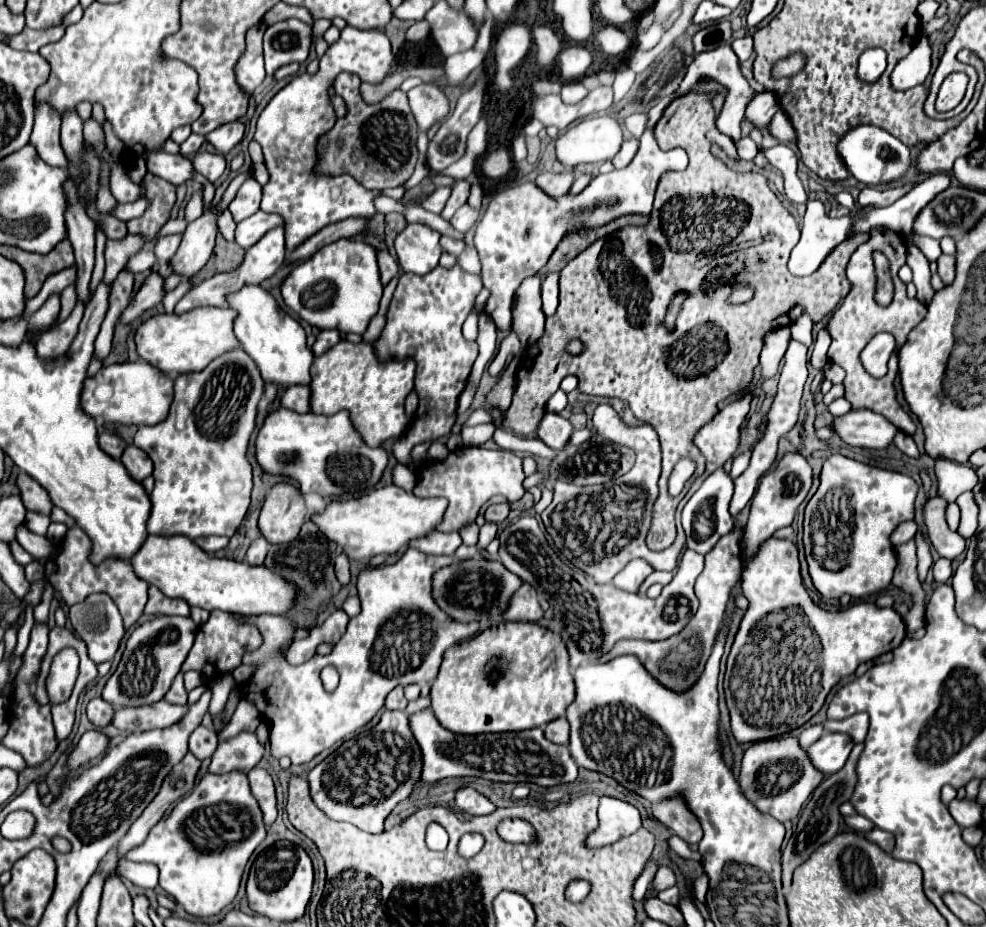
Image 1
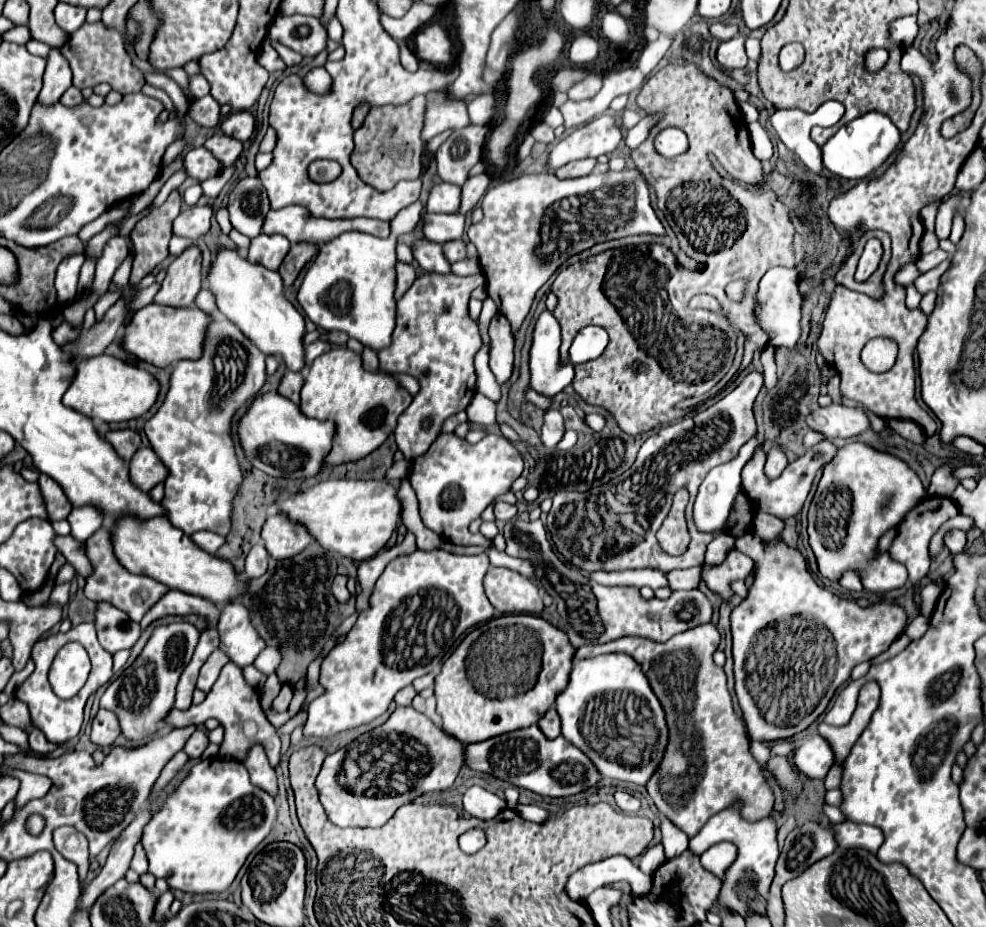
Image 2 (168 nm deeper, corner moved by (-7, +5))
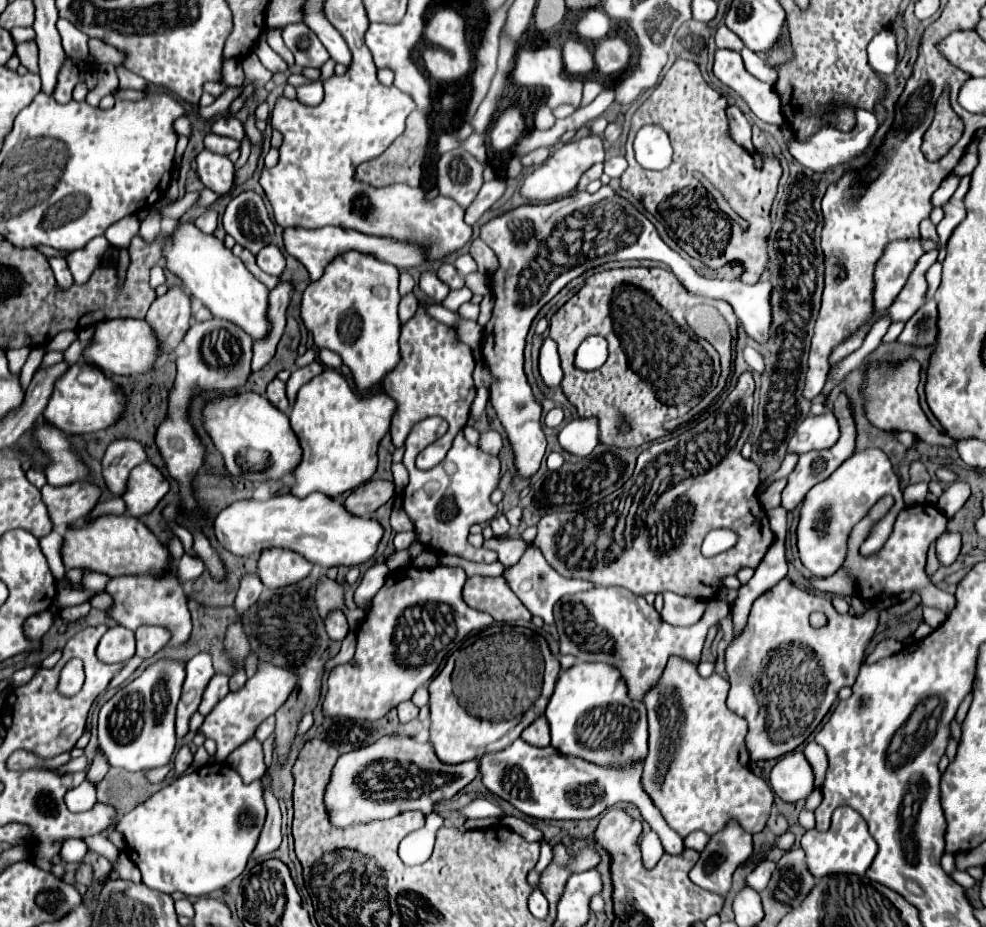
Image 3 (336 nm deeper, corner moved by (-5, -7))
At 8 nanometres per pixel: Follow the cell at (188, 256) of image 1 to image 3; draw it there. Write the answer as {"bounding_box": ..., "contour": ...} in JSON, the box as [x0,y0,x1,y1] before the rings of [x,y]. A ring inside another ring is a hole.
{"bounding_box":[146,287,190,355],"contour":[[[170,287],[166,295],[156,297],[146,321],[156,329],[162,343],[162,355],[168,355],[190,329],[190,295],[182,287]]]}

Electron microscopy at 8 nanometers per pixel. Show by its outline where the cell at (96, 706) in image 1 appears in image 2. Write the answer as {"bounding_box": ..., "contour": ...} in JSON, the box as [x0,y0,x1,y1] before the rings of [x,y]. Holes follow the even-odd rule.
{"bounding_box":[90,709,120,747],"contour":[[[100,709],[92,723],[90,741],[98,747],[112,747],[118,735],[120,735],[120,725],[116,725],[116,715],[112,715],[112,711]]]}

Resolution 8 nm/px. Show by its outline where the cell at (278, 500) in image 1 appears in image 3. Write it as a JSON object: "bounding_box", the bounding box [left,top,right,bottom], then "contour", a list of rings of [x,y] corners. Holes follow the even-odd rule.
{"bounding_box":[258,551,312,589],"contour":[[[262,551],[258,559],[258,577],[268,589],[278,589],[304,579],[312,565],[294,555],[294,551]]]}

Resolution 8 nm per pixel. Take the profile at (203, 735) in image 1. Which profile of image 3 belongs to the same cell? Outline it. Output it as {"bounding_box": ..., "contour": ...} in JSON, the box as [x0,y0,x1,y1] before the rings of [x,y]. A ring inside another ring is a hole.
{"bounding_box":[174,745,192,775],"contour":[[[184,745],[184,747],[178,751],[176,759],[174,759],[174,771],[176,771],[178,775],[182,775],[190,765],[192,765],[192,751],[190,751],[188,745]]]}

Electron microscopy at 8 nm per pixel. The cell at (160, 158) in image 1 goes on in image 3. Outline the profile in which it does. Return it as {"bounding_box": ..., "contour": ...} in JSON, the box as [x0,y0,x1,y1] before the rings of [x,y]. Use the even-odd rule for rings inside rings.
{"bounding_box":[196,149,234,195],"contour":[[[204,149],[196,157],[196,163],[198,163],[198,175],[208,189],[212,189],[218,195],[226,195],[232,189],[234,165],[228,157]]]}

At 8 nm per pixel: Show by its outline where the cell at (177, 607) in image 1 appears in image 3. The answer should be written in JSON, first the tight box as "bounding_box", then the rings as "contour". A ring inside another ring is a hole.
{"bounding_box":[136,625,170,659],"contour":[[[158,625],[138,627],[136,629],[136,655],[142,659],[152,657],[168,641],[170,641],[170,631],[166,631],[164,627],[158,627]]]}

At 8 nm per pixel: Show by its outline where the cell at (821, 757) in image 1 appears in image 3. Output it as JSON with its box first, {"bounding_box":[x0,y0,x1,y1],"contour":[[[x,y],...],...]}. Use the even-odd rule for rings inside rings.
{"bounding_box":[770,749,814,803],"contour":[[[800,749],[778,759],[770,773],[770,785],[774,793],[788,803],[806,799],[814,791],[814,771]]]}

